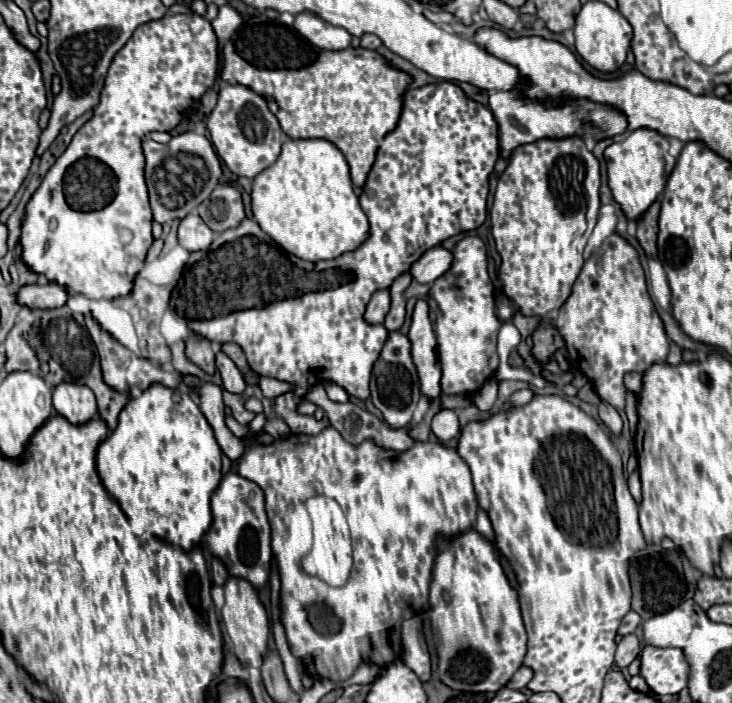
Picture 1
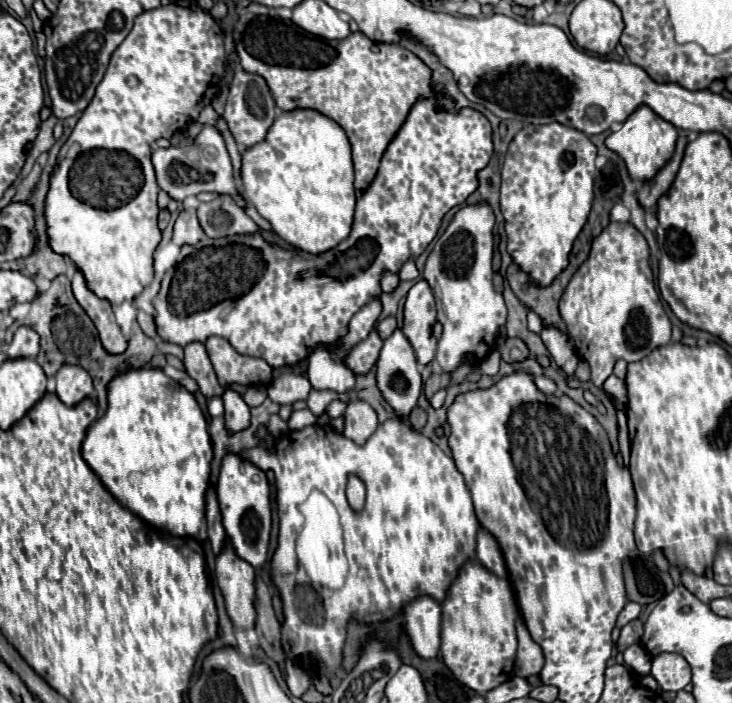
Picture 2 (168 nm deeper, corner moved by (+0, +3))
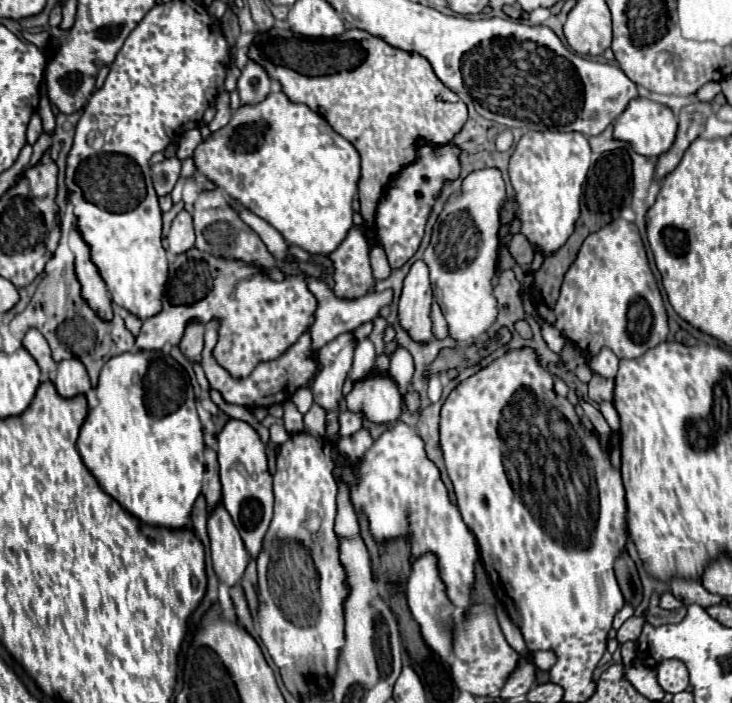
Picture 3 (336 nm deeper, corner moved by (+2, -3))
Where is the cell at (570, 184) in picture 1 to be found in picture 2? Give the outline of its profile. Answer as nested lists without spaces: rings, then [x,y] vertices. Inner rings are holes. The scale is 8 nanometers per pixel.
[[[558,122],[546,126],[524,126],[508,146],[500,188],[500,204],[508,234],[508,252],[512,260],[530,276],[530,280],[538,282],[540,286],[548,286],[568,266],[572,244],[586,224],[594,196],[594,158],[596,146],[590,142],[590,138],[580,130]]]

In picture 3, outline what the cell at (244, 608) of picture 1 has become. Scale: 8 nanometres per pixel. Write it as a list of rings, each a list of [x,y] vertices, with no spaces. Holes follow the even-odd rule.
[[[218,506],[218,510],[214,510],[214,514],[208,516],[208,536],[212,564],[218,580],[228,586],[236,586],[242,580],[244,570],[248,566],[248,554],[224,506]]]

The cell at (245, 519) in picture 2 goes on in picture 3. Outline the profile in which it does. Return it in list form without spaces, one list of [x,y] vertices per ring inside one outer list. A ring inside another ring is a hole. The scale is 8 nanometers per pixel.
[[[230,418],[222,432],[218,434],[218,464],[222,482],[222,504],[232,516],[242,542],[252,558],[258,558],[262,550],[262,540],[266,536],[268,524],[272,520],[272,476],[266,462],[266,446],[258,438],[258,432],[242,420]]]

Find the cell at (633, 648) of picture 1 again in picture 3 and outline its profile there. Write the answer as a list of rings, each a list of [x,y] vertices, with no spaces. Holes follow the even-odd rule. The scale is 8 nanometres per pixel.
[[[632,616],[632,618],[628,618],[628,620],[622,624],[622,628],[618,630],[618,642],[624,644],[624,642],[628,642],[628,640],[632,640],[632,642],[638,640],[644,624],[646,624],[646,620],[644,620],[642,616]]]

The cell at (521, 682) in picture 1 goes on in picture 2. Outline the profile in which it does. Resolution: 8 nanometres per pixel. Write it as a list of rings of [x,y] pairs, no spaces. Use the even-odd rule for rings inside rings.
[[[520,614],[516,618],[516,632],[518,632],[518,656],[516,656],[514,672],[522,678],[528,678],[542,670],[544,654],[542,654],[542,648],[530,638]]]

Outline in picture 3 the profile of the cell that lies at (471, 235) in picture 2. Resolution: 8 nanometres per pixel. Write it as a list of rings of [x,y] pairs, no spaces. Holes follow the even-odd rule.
[[[484,168],[468,174],[462,182],[462,192],[454,194],[438,216],[430,246],[422,256],[430,270],[434,300],[448,322],[450,338],[458,344],[474,344],[498,316],[498,302],[492,294],[490,280],[498,260],[498,228],[504,194],[506,186],[500,170]]]

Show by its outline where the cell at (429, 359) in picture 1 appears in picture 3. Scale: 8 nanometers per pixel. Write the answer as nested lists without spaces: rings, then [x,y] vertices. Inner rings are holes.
[[[416,260],[404,280],[404,290],[398,304],[398,322],[418,344],[434,340],[432,334],[432,288],[428,280],[428,268],[422,260]]]

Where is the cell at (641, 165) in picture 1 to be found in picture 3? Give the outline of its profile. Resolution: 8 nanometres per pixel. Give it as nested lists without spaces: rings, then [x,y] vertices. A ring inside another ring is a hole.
[[[634,98],[630,102],[630,106],[616,118],[614,138],[628,142],[634,148],[634,152],[656,160],[660,154],[670,150],[674,136],[676,136],[676,128],[678,128],[678,118],[674,116],[670,106],[658,104],[658,102],[648,100],[648,98]]]

